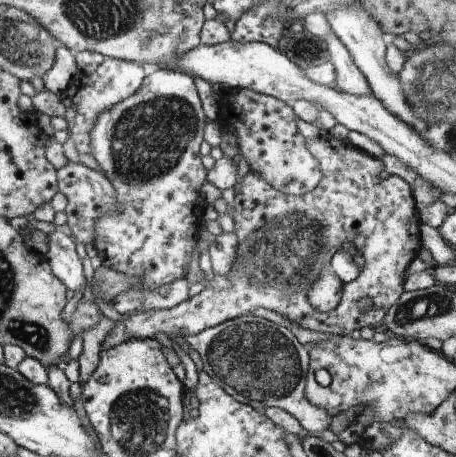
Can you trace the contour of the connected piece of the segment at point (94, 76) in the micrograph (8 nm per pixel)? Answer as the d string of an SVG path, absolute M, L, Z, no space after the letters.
M105 58L97 70L90 75L84 74L82 78L79 77L79 74L73 76L69 86L61 95L61 100L68 106L64 118L68 124L69 136L74 140L79 153L91 154L91 131L98 116L118 102L123 102L135 94L145 77L145 72L140 63L111 58Z

